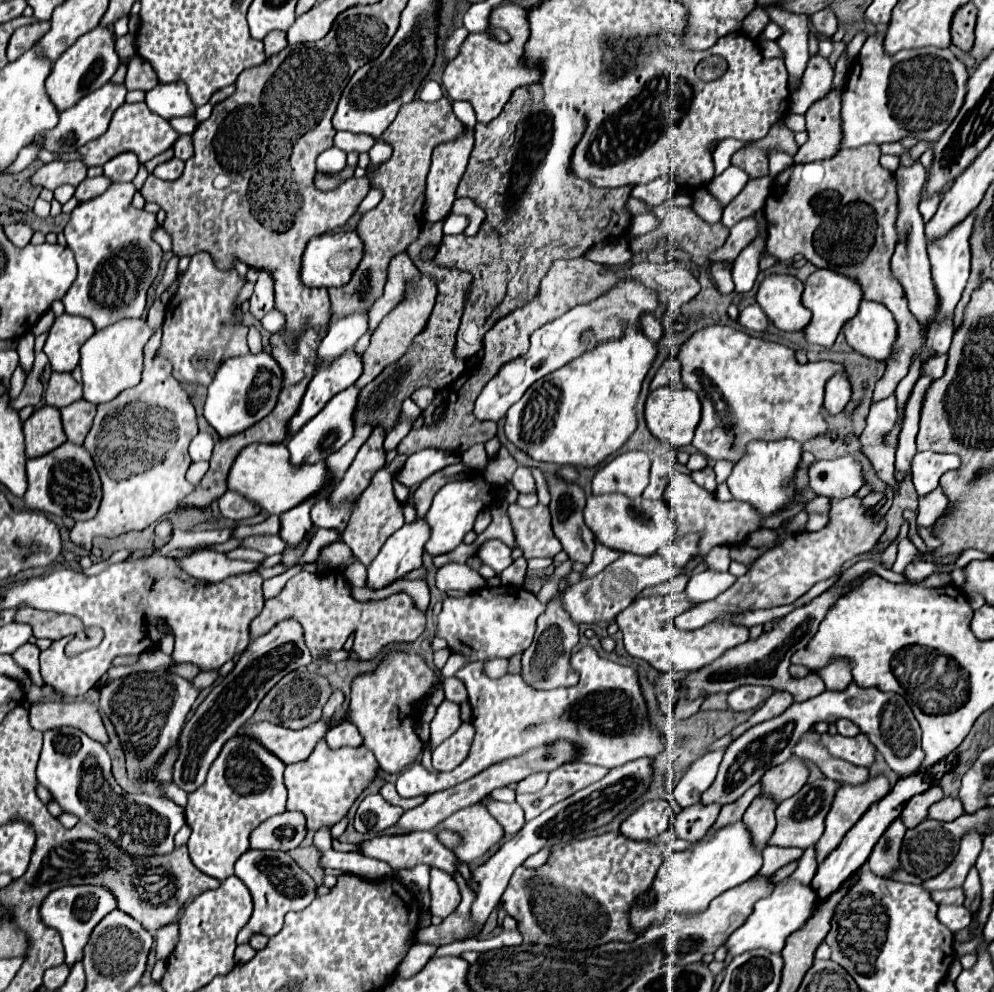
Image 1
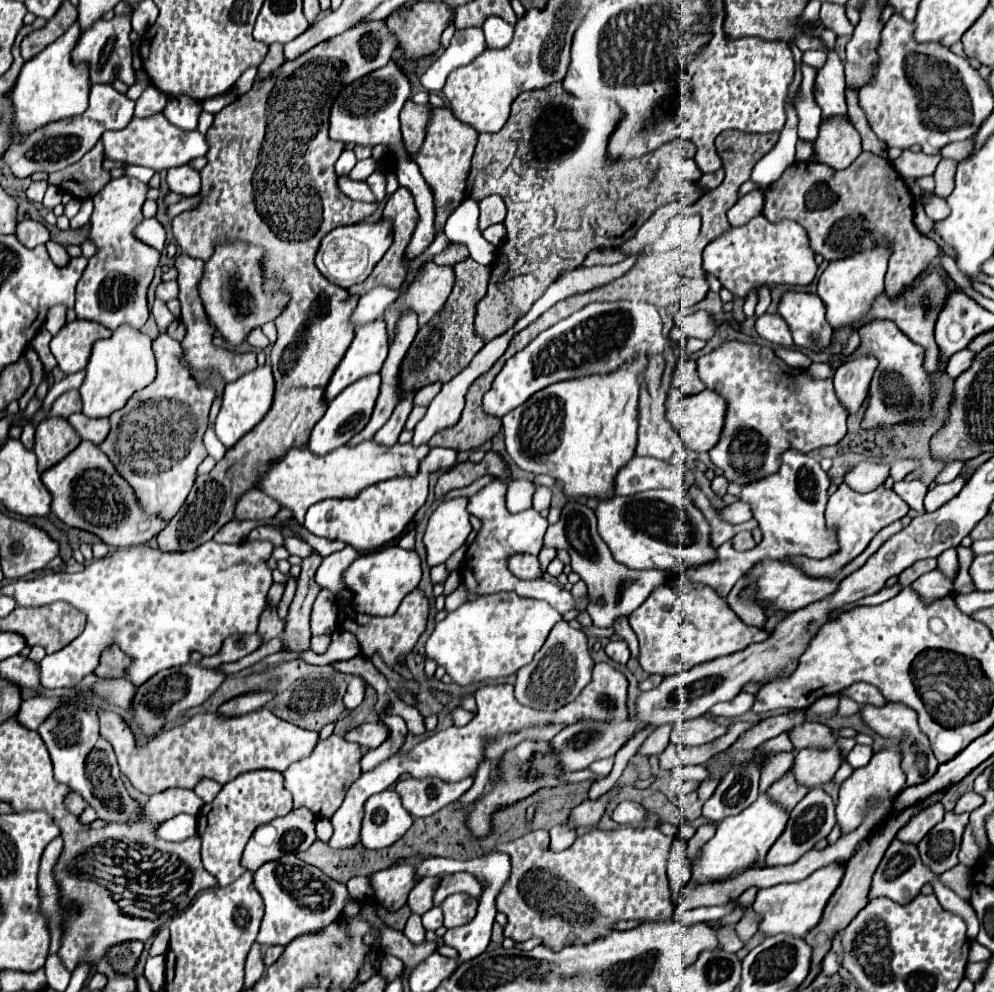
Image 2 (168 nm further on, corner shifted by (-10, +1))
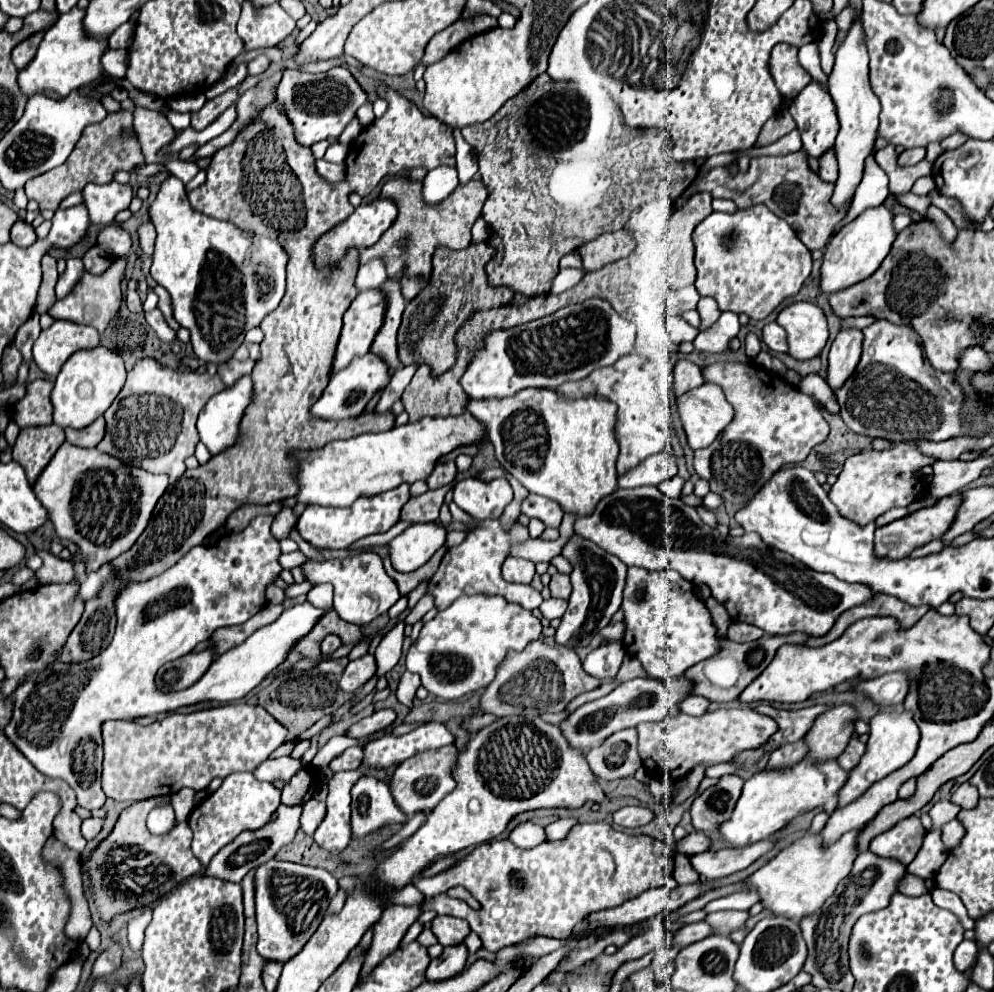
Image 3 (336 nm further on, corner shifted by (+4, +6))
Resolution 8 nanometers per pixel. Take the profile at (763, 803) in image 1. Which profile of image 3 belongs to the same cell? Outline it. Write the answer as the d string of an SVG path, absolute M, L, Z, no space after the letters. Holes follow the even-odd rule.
M805 739L801 741L795 741L795 743L785 743L781 747L777 747L773 753L771 753L771 759L769 759L769 769L777 769L777 767L791 767L795 763L801 761L801 757L805 757L807 753L807 743Z

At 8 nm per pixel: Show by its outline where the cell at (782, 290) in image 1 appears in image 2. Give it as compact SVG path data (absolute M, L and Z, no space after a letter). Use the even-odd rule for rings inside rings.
M787 290L779 300L777 312L789 324L797 346L813 352L829 346L833 328L825 318L825 306L817 294Z

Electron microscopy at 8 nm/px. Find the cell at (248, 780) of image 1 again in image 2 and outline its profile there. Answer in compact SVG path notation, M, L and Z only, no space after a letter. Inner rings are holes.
M251 770L247 774L239 774L239 778L227 782L221 788L211 804L205 804L201 808L201 812L197 814L197 832L203 842L203 866L219 880L219 886L229 886L243 872L247 872L247 868L241 864L241 858L243 848L255 828L289 814L291 808L291 794L283 786L283 774L277 770Z

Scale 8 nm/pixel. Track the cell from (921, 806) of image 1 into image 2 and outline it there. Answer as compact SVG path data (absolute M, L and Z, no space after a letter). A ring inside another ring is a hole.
M941 802L925 806L923 810L919 810L919 814L915 814L911 822L907 822L907 826L903 826L903 830L899 830L897 838L901 842L917 844L937 822L943 820L943 816L945 816L945 808Z

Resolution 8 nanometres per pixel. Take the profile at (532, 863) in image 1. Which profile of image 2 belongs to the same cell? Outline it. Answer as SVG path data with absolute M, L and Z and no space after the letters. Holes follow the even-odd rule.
M553 826L549 830L549 834L551 834L551 850L553 852L561 852L561 850L569 848L575 842L575 838L577 838L577 832L575 830L571 832L565 826Z

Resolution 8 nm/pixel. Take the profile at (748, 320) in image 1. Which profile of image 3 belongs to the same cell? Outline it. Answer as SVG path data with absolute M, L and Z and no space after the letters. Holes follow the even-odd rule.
M767 323L763 327L763 341L771 351L787 353L787 337L785 337L785 331L777 323Z

